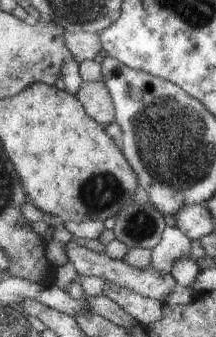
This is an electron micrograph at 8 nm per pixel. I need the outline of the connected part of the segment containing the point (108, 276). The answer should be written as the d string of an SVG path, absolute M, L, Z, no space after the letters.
M72 241L65 243L65 254L78 276L101 278L103 281L117 284L117 286L131 290L131 292L143 297L163 301L176 288L175 280L170 273L159 273L151 266L145 269L135 269L125 264L122 259L111 260L105 254L92 252L90 249L78 246Z

